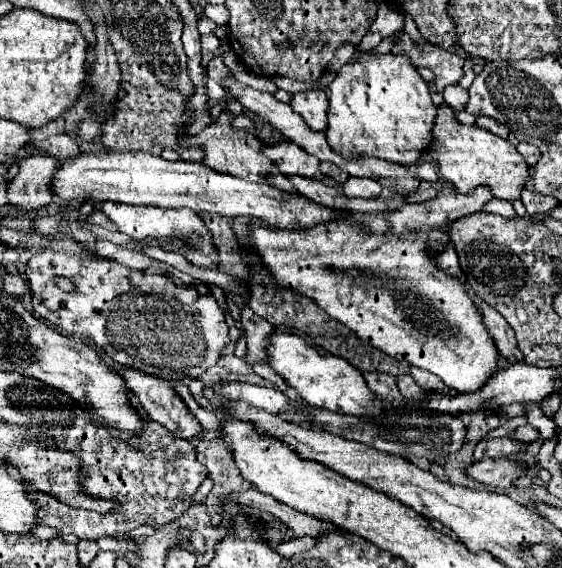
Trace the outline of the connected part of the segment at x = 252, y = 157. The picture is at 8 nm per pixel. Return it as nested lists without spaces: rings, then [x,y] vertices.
[[[223,112],[215,124],[207,126],[201,134],[197,136],[189,136],[183,134],[179,136],[179,144],[184,148],[191,146],[201,146],[205,152],[205,166],[221,172],[221,174],[231,174],[237,178],[245,178],[249,182],[265,182],[265,176],[275,172],[275,164],[263,156],[263,144],[261,140],[257,140],[257,136],[245,132],[245,130],[235,130],[229,122],[231,122],[233,114],[231,112]]]

